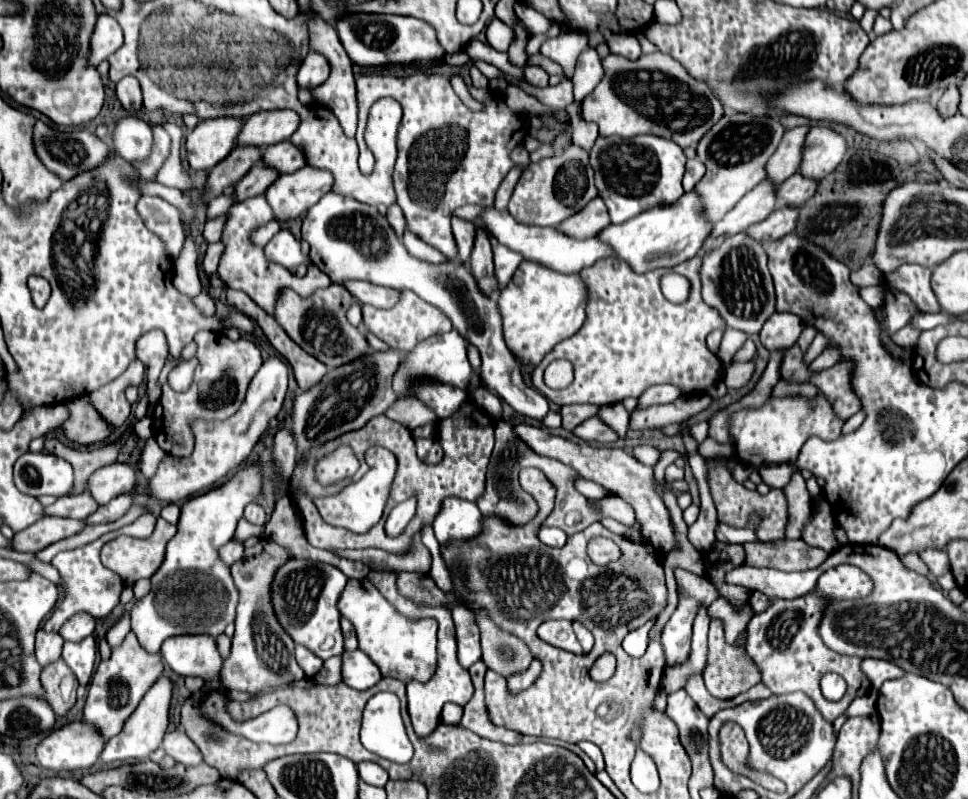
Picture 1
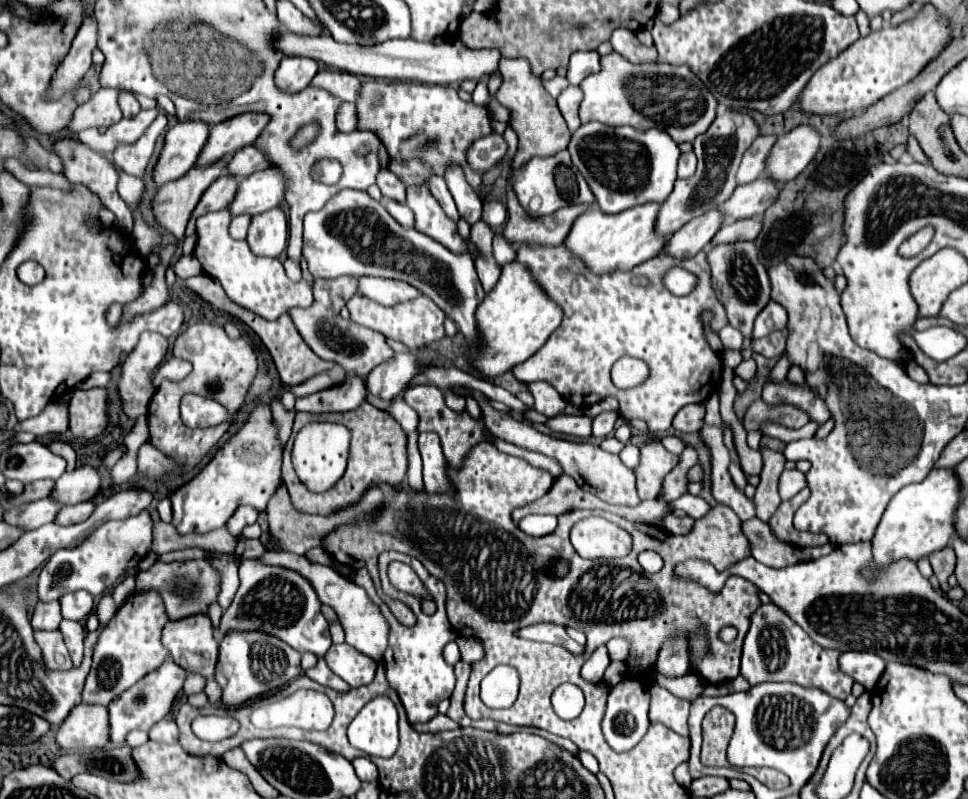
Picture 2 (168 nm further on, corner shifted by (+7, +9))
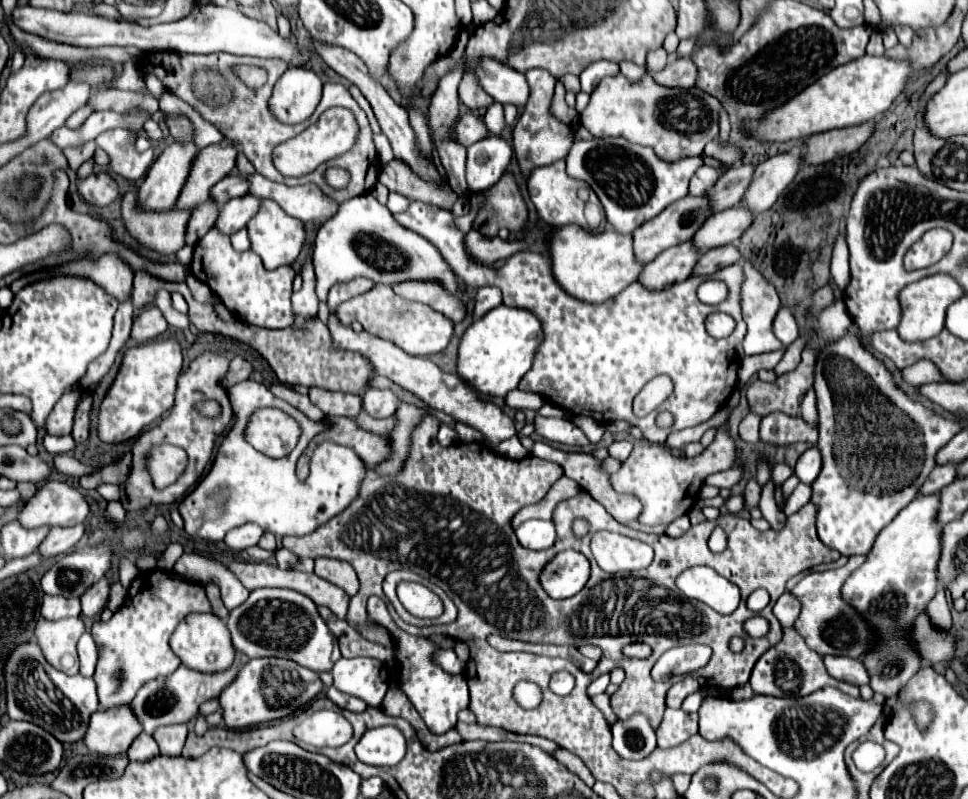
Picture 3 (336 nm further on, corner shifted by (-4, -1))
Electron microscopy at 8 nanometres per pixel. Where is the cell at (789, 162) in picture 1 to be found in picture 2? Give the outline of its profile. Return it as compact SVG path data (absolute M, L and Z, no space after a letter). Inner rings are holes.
M761 135L755 139L755 143L747 149L747 155L743 155L741 167L739 167L739 185L751 183L759 179L767 169L767 157L777 141L777 135Z

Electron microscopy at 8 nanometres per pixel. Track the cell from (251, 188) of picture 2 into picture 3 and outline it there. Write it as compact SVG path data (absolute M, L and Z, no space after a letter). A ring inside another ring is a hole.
M250 193L230 199L226 205L220 207L214 227L224 235L232 235L232 233L244 229L246 221L250 221L256 211L258 211L258 197L254 197Z

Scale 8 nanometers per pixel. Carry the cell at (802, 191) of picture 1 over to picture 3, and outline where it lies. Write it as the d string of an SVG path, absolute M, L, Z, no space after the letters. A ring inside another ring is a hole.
M730 207L722 213L714 213L712 217L708 217L708 221L704 221L704 225L692 235L690 241L694 249L698 249L698 253L734 243L752 219L752 213L746 213L746 209Z

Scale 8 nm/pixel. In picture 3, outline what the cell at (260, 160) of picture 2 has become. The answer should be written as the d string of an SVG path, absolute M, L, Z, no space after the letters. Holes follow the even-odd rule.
M226 175L222 181L218 181L210 193L210 199L216 201L218 205L224 205L228 199L242 197L248 193L248 185L242 177L238 175Z

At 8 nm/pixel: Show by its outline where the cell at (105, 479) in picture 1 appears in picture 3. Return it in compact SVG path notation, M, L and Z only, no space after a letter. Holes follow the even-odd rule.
M46 481L30 497L18 515L18 523L26 529L34 527L74 527L88 517L88 503L72 485L62 481Z

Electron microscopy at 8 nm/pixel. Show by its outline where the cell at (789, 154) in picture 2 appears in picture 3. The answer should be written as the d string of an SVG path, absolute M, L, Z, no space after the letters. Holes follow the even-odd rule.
M788 153L758 163L740 205L754 215L770 209L770 205L774 205L782 189L786 189L786 185L792 181L794 173L798 173L800 165L802 157Z

